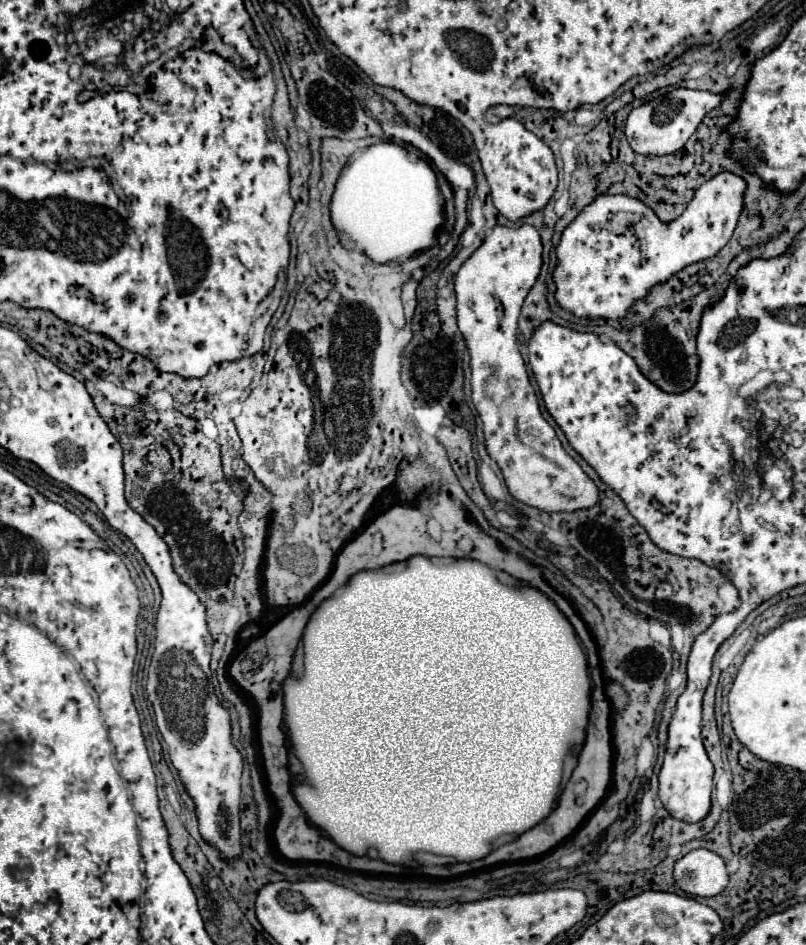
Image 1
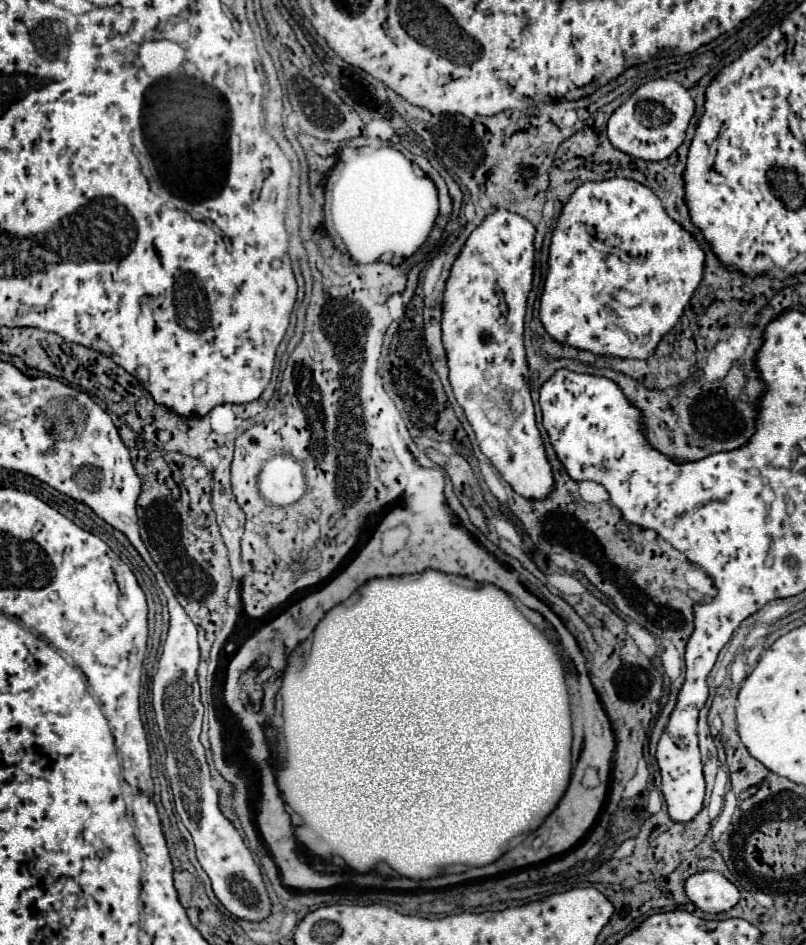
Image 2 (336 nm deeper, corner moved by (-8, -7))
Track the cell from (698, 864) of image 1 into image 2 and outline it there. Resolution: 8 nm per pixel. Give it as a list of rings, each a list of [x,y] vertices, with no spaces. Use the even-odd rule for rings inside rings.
[[[700,871],[688,877],[686,895],[698,909],[706,913],[728,911],[740,899],[738,887],[716,871]]]

